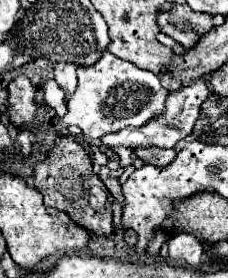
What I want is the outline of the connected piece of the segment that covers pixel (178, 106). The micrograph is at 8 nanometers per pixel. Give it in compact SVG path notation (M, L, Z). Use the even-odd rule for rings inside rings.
M198 80L198 82L190 84L190 86L180 88L178 92L170 92L170 98L166 100L166 110L164 110L162 118L156 118L154 122L150 122L150 124L146 124L142 128L134 128L134 130L126 128L126 130L120 130L120 132L114 132L114 134L106 134L106 136L100 138L100 142L104 146L108 146L108 148L110 146L128 146L132 150L136 150L140 146L142 148L148 148L148 146L174 148L174 144L178 140L186 138L192 132L194 122L200 116L200 104L206 100L206 94L210 94L210 90L208 90L208 86L202 80Z

